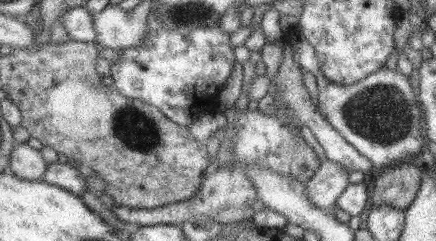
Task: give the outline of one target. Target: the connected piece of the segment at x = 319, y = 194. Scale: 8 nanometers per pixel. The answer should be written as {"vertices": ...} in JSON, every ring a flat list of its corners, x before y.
{"vertices":[[329,159,321,160,313,176,305,182,305,195,317,208,331,208,343,188,349,184,348,172,337,162]]}

